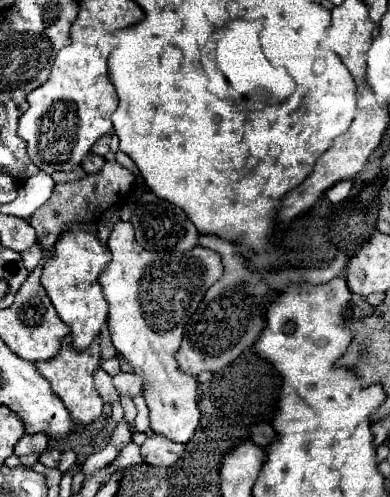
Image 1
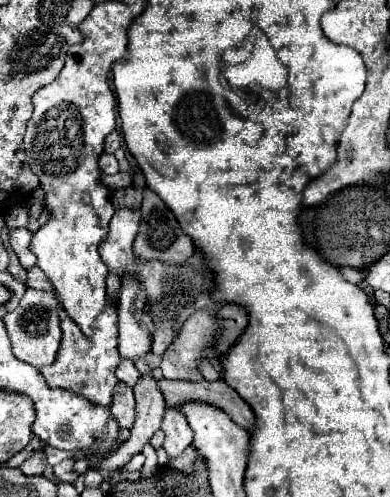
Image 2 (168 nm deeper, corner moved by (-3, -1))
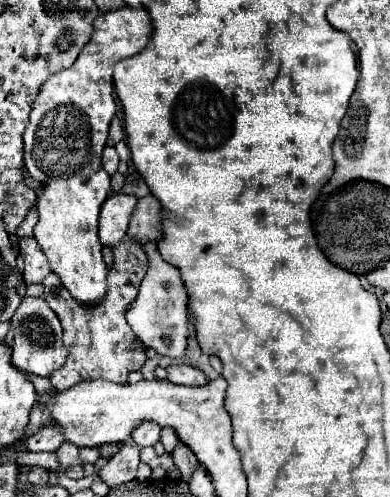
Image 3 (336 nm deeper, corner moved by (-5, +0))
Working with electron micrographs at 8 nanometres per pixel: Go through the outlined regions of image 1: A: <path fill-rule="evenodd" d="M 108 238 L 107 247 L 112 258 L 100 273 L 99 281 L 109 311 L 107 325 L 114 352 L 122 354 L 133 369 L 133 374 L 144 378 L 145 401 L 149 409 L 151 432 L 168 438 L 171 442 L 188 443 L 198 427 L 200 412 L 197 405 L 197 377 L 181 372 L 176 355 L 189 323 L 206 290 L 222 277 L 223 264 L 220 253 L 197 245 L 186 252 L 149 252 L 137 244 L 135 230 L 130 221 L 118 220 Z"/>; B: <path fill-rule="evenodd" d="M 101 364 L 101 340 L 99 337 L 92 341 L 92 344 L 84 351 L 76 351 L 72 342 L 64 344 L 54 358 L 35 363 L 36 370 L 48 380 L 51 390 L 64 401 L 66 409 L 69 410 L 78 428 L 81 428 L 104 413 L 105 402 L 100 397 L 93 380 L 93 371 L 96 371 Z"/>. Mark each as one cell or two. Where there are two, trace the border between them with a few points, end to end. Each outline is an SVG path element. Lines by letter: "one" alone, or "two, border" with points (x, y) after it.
A: one
B: one

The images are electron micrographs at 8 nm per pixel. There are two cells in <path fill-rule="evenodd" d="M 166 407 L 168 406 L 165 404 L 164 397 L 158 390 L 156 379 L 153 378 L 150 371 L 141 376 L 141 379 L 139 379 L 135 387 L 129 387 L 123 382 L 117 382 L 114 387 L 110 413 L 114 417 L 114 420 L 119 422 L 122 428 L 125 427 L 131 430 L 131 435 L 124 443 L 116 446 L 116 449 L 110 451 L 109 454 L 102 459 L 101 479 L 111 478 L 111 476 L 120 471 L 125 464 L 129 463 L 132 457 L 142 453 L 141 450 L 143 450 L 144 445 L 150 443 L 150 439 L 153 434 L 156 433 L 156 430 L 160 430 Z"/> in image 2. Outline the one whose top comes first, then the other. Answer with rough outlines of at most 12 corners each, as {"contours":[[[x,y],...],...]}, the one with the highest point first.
{"contours":[[[150,371],[132,388],[131,435],[102,459],[111,478],[141,454],[168,406]],[[114,387],[110,413],[129,430],[136,418],[133,388]]]}

